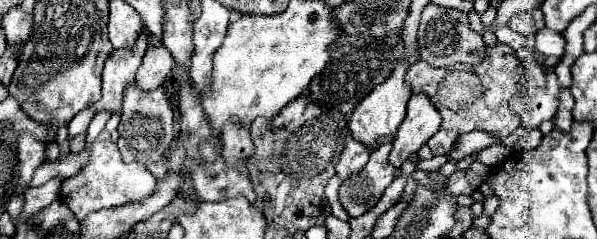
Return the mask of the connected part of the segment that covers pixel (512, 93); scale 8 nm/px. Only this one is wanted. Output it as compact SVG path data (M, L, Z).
M504 43L486 47L486 57L478 65L454 65L448 69L438 69L424 61L416 61L406 73L406 83L412 87L412 93L424 93L430 97L432 105L442 117L438 133L434 133L426 143L434 155L446 155L456 137L468 131L492 133L498 143L502 143L520 125L518 115L510 109L510 101L526 95L528 81L530 77L526 69L516 59L512 47Z

